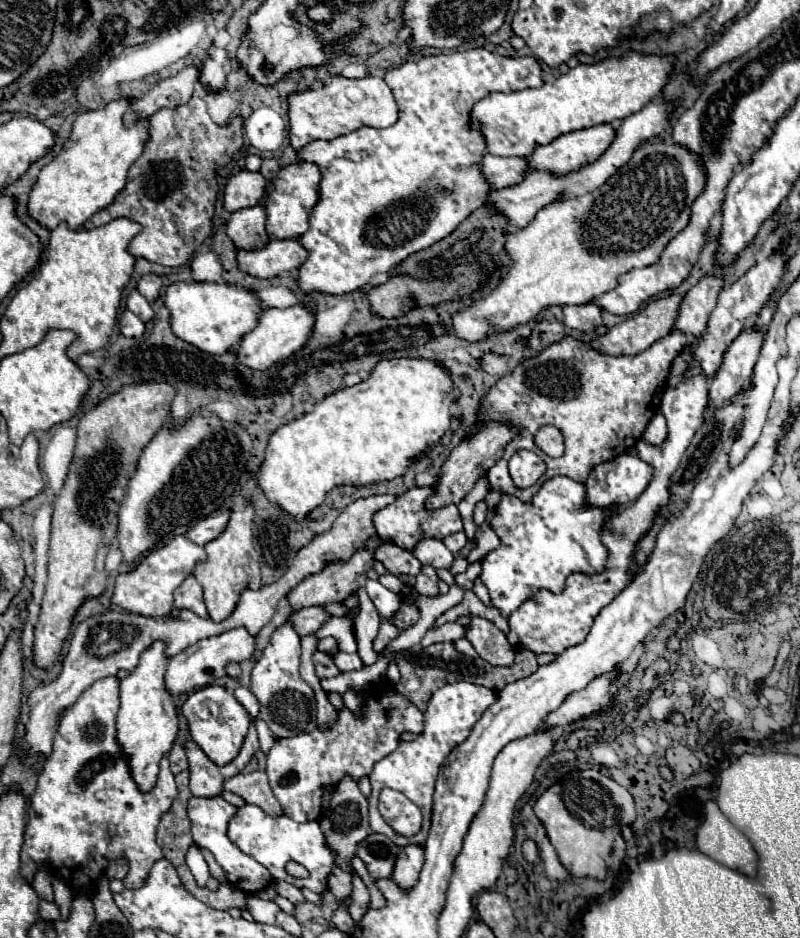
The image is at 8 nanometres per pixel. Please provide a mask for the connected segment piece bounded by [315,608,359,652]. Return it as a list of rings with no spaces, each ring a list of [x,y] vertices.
[[[351,608],[349,614],[331,618],[321,630],[315,632],[317,638],[333,636],[339,642],[341,652],[357,652],[357,642],[355,642],[355,634],[353,634],[353,624],[355,624],[357,614],[359,614],[359,608]]]

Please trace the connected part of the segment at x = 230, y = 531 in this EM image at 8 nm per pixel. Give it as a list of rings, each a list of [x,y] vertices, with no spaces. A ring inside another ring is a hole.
[[[251,506],[245,508],[243,512],[233,512],[225,532],[205,546],[205,552],[209,556],[207,562],[199,564],[193,572],[203,588],[203,600],[205,600],[209,618],[213,622],[223,622],[227,616],[231,616],[231,612],[235,610],[235,606],[239,602],[239,594],[245,588],[251,588],[251,590],[261,588],[261,574],[259,574],[259,562],[257,562],[259,558],[253,548],[251,526],[253,526],[253,508]]]

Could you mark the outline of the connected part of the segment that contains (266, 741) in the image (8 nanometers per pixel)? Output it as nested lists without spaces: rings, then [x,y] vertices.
[[[259,718],[259,720],[255,720],[255,724],[257,724],[260,748],[265,754],[267,754],[275,743],[275,734],[267,728],[267,724],[265,724],[261,718]]]

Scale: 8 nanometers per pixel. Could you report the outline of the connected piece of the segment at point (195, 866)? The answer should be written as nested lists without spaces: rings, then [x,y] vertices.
[[[193,844],[193,846],[189,848],[189,852],[187,852],[187,866],[191,868],[197,884],[199,884],[201,888],[205,888],[205,884],[207,884],[207,880],[209,880],[209,866],[207,866],[207,862],[205,862],[205,858],[203,858],[203,854],[201,854],[201,848],[199,848],[197,844]]]

